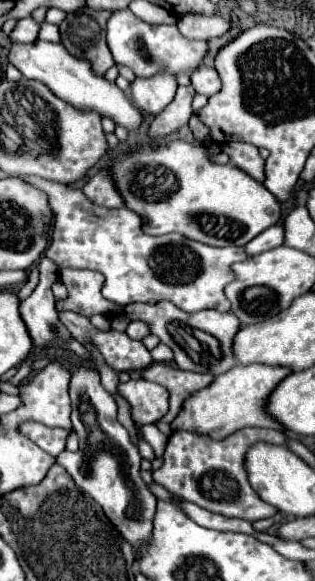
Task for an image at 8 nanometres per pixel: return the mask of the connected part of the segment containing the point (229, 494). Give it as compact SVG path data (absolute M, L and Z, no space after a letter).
M243 427L225 439L213 439L197 431L173 431L165 447L163 467L153 471L153 481L163 485L169 493L179 495L183 501L191 501L225 517L239 517L247 521L273 517L277 509L253 493L243 467L245 449L257 441L285 445L287 437L275 429L263 427Z

